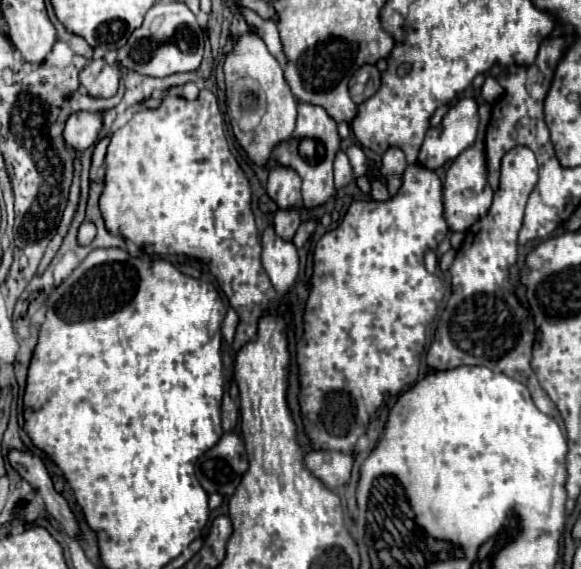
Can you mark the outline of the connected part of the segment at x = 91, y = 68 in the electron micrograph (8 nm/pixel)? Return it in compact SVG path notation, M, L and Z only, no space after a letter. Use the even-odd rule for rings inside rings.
M91 60L79 72L79 84L93 98L111 98L119 86L119 68L109 66L105 60Z

